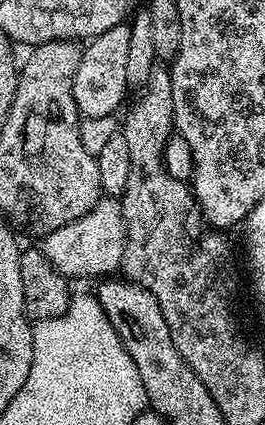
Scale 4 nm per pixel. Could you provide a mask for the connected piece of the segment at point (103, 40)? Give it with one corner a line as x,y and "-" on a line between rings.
130,24
114,25
109,31
92,37
83,49
83,58
73,79
73,99
83,117
109,116
116,112
123,96
129,92
127,58
129,56

